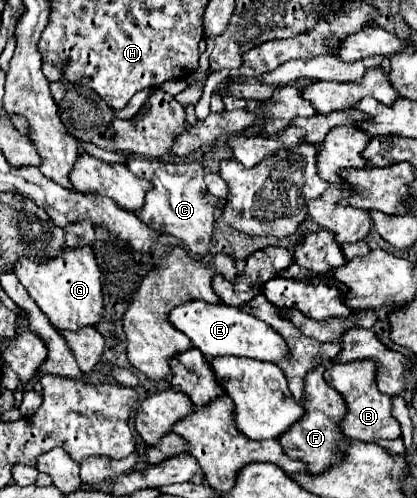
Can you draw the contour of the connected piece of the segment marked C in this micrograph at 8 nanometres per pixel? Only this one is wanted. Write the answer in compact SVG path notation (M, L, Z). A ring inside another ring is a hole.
M130 158L126 162L128 170L132 170L139 178L144 178L152 184L152 190L146 194L146 202L142 210L134 214L156 232L172 234L190 254L208 254L210 238L214 230L214 210L220 200L206 194L204 170L200 162L178 164L166 160L146 160L146 158Z

